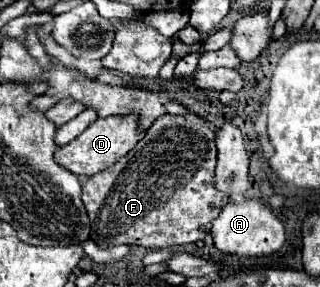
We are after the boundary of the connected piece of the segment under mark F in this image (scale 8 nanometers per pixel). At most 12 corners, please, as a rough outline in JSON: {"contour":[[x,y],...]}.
{"contour":[[165,113],[85,181],[99,247],[205,239],[215,131]]}

